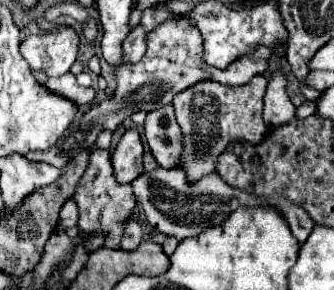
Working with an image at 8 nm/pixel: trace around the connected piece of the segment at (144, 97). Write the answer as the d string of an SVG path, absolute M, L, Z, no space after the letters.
M174 18L174 20L166 20L160 26L156 26L152 32L148 32L146 46L148 46L146 54L142 56L142 60L138 64L126 64L116 70L116 78L126 78L126 80L118 80L116 94L110 100L92 104L92 108L86 114L82 114L80 118L76 118L72 122L72 126L68 128L68 132L64 132L60 136L60 140L50 150L28 152L26 158L30 162L44 162L44 164L50 164L56 168L64 168L78 152L94 146L98 132L102 132L104 128L114 130L130 114L134 114L138 110L156 110L166 104L172 104L172 98L176 94L180 94L184 88L190 88L192 84L198 84L204 80L214 80L214 82L220 82L226 86L242 86L248 80L252 80L254 76L264 74L268 70L268 62L272 58L272 50L262 46L250 54L240 56L224 70L208 66L202 60L204 38L198 32L198 28L192 24L192 20L188 20L188 18Z

